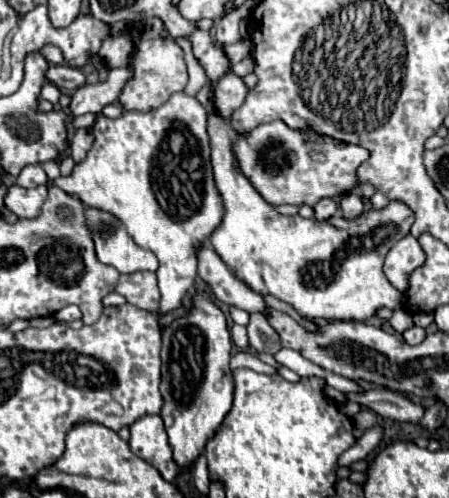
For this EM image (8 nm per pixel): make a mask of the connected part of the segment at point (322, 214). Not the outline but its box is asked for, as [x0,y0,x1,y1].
[313,198,337,220]

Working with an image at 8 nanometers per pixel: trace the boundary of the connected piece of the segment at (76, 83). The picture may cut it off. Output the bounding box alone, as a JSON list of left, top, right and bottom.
[47,66,85,90]

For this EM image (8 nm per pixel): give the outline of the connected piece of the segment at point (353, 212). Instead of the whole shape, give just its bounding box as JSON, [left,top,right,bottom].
[341,192,363,218]

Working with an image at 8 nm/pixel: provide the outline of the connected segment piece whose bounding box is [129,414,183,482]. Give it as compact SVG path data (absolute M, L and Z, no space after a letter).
M143 416L131 426L129 446L135 456L143 458L155 466L167 482L173 482L183 468L173 460L171 446L167 442L167 432L161 416Z

